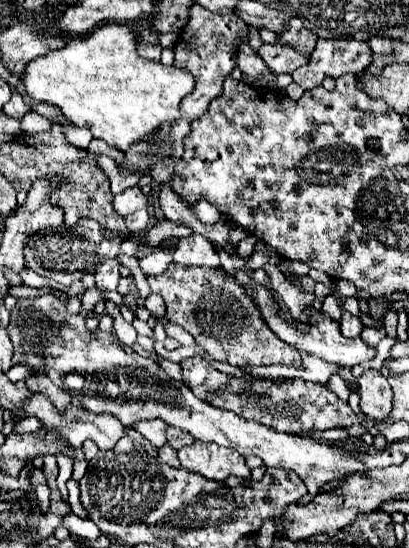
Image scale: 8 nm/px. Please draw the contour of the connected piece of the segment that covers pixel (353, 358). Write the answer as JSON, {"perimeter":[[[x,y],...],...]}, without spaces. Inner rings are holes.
{"perimeter":[[[256,283],[256,285],[254,285],[254,291],[256,291],[256,301],[254,301],[254,305],[258,305],[262,317],[268,321],[268,327],[270,327],[278,337],[282,337],[282,341],[286,341],[288,345],[294,345],[296,349],[302,349],[302,351],[306,351],[306,353],[314,353],[316,357],[320,357],[320,359],[324,359],[324,361],[338,363],[338,365],[346,365],[346,367],[360,365],[360,363],[364,363],[364,361],[370,361],[370,359],[376,355],[376,351],[374,351],[372,347],[368,347],[360,337],[356,337],[356,339],[344,337],[344,335],[340,333],[340,329],[338,329],[338,323],[334,323],[330,317],[326,317],[322,311],[316,311],[316,309],[310,309],[312,321],[310,321],[308,333],[294,329],[290,323],[284,321],[284,317],[280,315],[280,309],[278,309],[276,303],[272,301],[270,291],[268,291],[266,287],[262,287],[262,285]]]}

